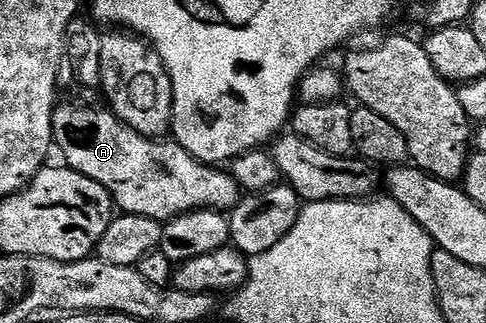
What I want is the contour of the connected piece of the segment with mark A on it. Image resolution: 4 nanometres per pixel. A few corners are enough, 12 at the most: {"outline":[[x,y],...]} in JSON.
{"outline":[[60,102],[62,162],[120,212],[227,213],[239,186],[99,103]]}

